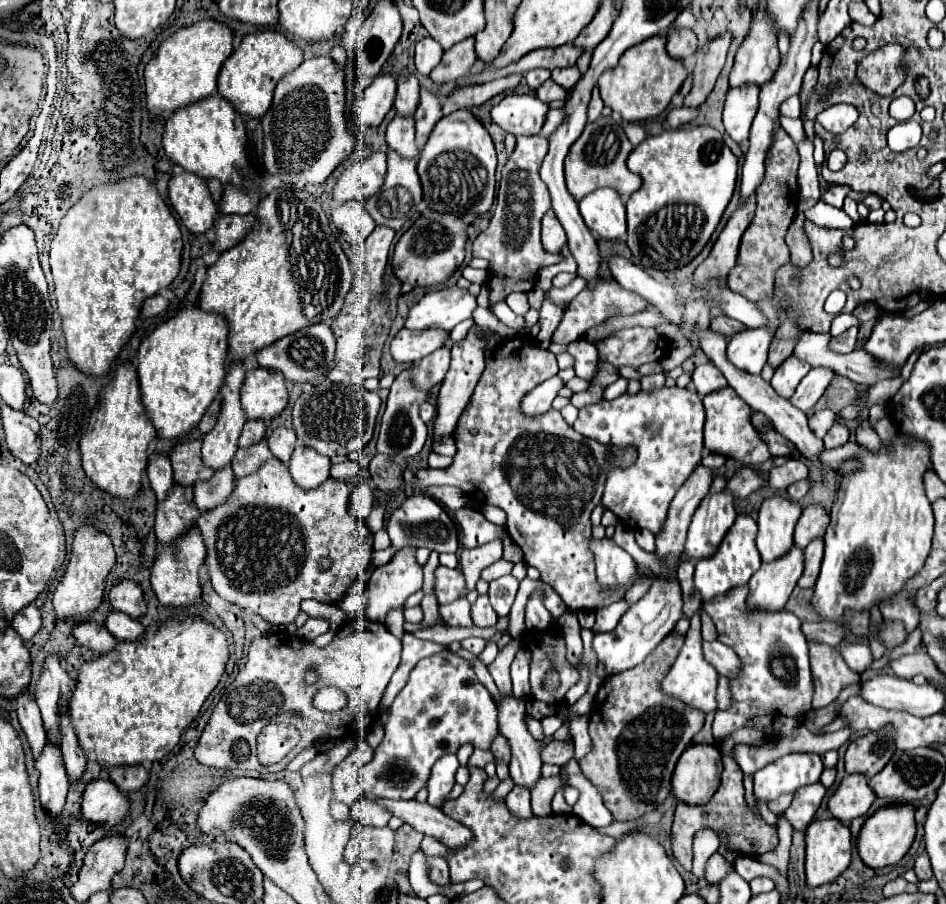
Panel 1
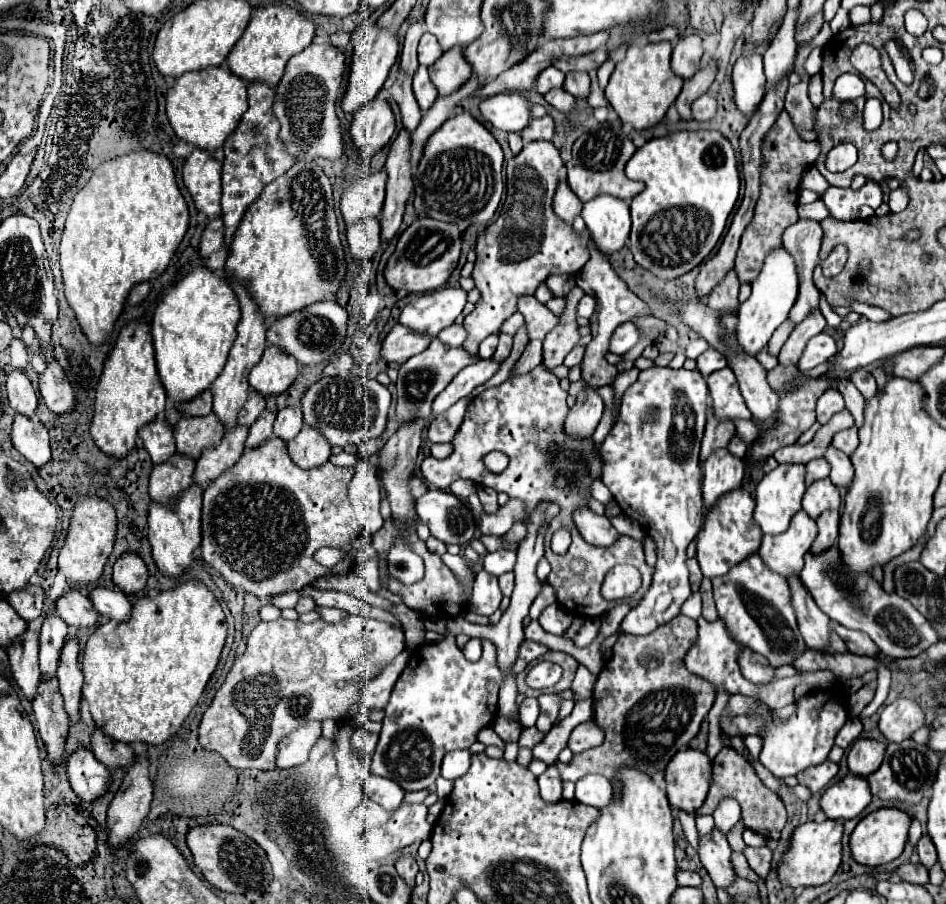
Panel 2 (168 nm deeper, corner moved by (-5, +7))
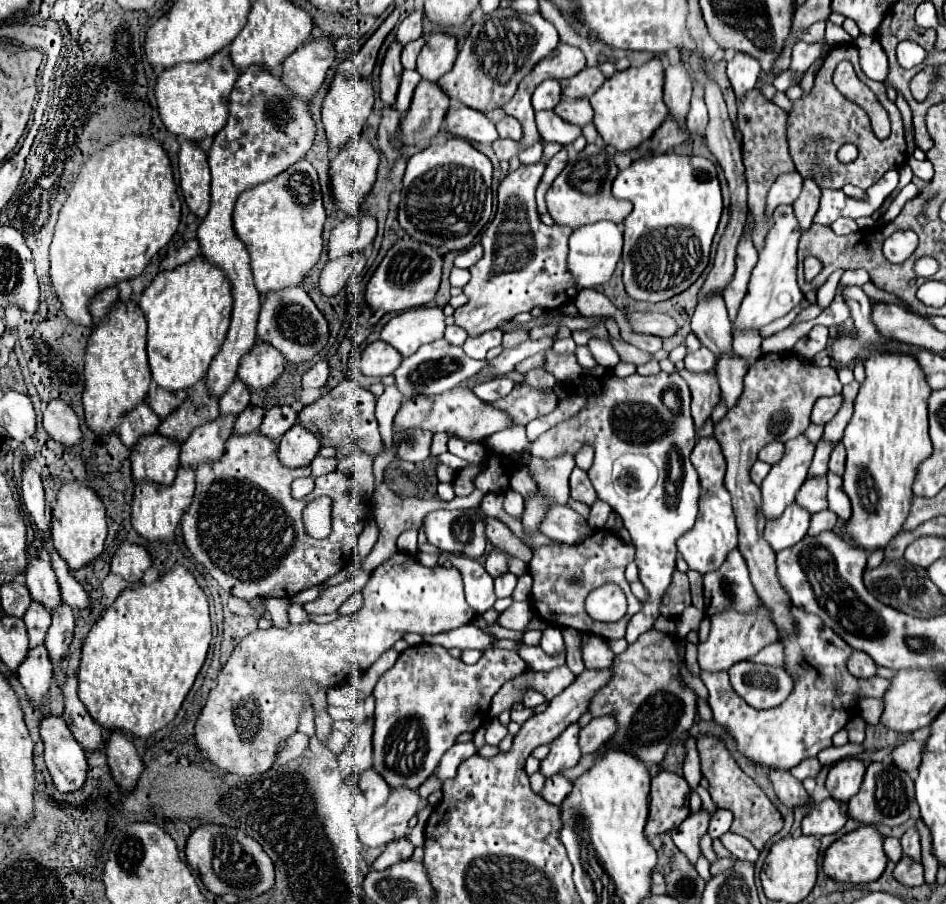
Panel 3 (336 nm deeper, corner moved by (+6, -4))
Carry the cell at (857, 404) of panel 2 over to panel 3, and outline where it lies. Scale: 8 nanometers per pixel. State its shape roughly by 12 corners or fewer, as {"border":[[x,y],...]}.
{"border":[[761,355],[715,423],[739,551],[759,599],[791,633],[789,595],[763,539],[757,453],[809,427],[835,367]]}

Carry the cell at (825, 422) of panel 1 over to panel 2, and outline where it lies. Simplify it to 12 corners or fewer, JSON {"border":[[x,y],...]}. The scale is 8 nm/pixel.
{"border":[[826,390],[816,404],[820,424],[844,410],[838,390]]}

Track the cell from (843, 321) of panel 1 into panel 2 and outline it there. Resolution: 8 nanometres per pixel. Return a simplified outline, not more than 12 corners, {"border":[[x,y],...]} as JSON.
{"border":[[823,294],[820,296],[820,312],[828,326],[838,328],[842,318],[828,306]]}

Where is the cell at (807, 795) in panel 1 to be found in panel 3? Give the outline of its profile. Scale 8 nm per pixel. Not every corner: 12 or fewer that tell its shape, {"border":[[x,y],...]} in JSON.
{"border":[[817,757],[803,759],[791,769],[799,781],[817,777],[821,763]]}

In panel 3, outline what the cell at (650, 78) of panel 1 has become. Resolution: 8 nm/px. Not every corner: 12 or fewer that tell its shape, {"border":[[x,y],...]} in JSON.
{"border":[[661,61],[615,73],[589,101],[607,145],[631,151],[669,113]]}

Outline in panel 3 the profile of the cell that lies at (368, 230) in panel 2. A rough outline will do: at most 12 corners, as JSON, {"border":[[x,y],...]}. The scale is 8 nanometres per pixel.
{"border":[[347,255],[329,261],[319,275],[319,291],[337,295],[365,259]]}

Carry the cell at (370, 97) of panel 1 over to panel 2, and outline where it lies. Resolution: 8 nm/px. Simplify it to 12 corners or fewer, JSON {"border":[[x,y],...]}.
{"border":[[380,94],[352,114],[350,134],[370,160],[394,134]]}

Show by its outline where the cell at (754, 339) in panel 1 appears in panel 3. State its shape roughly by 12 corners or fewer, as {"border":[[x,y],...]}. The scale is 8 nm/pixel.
{"border":[[779,205],[733,329],[761,329],[803,299],[799,221]]}

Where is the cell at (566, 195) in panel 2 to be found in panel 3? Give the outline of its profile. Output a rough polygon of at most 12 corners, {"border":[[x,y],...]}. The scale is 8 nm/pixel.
{"border":[[561,149],[545,167],[537,187],[537,211],[547,213],[545,193],[567,165]]}

